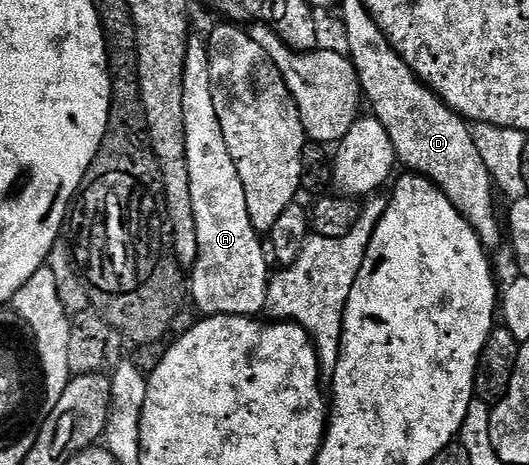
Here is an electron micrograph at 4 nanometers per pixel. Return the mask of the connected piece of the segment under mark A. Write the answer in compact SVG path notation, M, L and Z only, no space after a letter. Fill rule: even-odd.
M195 38L188 39L187 53L185 54L185 70L183 71L183 106L185 108L185 154L187 155L187 161L189 162L189 198L193 198L193 218L197 222L197 262L194 268L189 272L189 296L195 299L197 307L203 311L203 314L207 316L249 316L252 318L258 317L263 312L263 307L267 301L267 285L269 283L269 271L267 272L267 260L269 264L269 256L265 251L265 244L261 241L260 233L256 232L255 227L249 222L249 206L245 206L245 186L241 186L241 178L237 174L237 166L233 166L233 158L229 158L229 146L225 146L225 134L221 134L221 122L217 122L217 110L213 110L213 90L211 89L211 79L209 78L209 54L207 53L206 43L202 39L195 40Z

